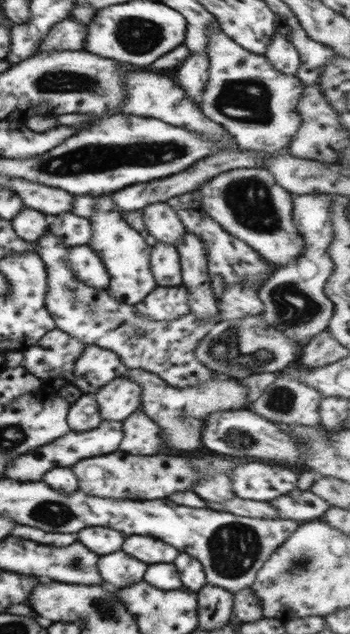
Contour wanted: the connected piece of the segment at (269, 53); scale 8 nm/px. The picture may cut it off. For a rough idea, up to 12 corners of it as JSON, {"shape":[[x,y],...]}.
{"shape":[[275,33],[264,55],[274,69],[296,75],[299,53],[282,34]]}

